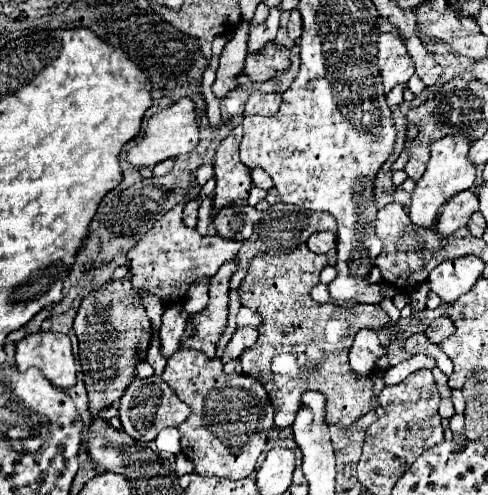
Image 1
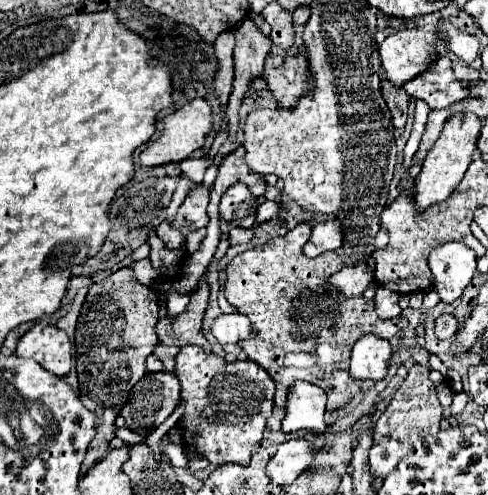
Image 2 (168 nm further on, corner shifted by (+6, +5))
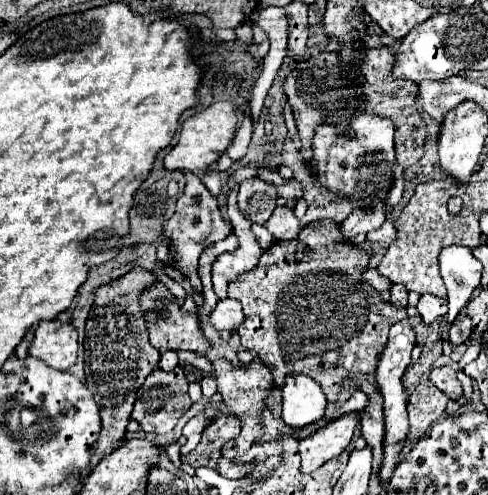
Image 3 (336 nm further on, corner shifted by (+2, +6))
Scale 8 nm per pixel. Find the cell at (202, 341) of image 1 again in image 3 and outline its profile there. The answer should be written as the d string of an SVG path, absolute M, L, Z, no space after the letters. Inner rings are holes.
M156 280L150 288L146 288L140 294L140 306L146 314L146 326L148 326L148 334L150 334L150 344L156 346L158 352L166 352L166 350L190 350L196 352L200 356L204 356L210 348L210 342L204 338L202 330L198 328L198 316L196 314L184 314L180 312L180 306L176 302L176 298L170 294L170 290Z

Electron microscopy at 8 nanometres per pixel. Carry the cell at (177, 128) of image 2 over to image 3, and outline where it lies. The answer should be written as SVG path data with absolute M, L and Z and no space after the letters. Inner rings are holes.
M216 102L204 112L190 116L182 124L178 144L164 158L166 170L182 170L182 172L188 170L188 172L200 172L200 174L206 172L212 164L218 162L218 158L232 144L236 126L238 126L238 106L234 102Z

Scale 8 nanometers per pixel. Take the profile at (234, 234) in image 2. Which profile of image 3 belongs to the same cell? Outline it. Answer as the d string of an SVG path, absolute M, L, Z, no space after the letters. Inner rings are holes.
M252 224L252 232L256 234L256 238L258 238L258 242L260 242L260 246L262 246L264 250L268 250L268 248L274 244L274 238L272 238L272 234L266 230L266 226L262 226L262 224Z

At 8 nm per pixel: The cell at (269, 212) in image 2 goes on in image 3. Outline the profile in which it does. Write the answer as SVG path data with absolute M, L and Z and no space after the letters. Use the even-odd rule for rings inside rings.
M278 206L274 210L274 214L270 216L270 220L266 222L266 228L270 230L270 234L276 240L292 240L292 238L296 238L300 234L302 224L300 224L300 220L294 216L294 212L290 208Z

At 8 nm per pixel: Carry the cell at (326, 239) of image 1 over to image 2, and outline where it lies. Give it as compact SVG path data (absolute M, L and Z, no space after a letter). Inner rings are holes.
M336 219L326 221L326 223L318 223L312 229L312 235L308 239L308 243L304 245L304 253L308 257L318 257L324 251L334 251L342 245L342 231L340 231L340 223Z

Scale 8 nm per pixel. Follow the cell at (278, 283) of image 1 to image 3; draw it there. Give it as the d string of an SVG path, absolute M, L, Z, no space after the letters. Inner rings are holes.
M328 220L304 226L296 240L274 242L273 246L262 254L256 268L252 268L246 274L240 274L236 280L228 284L228 296L242 302L244 308L244 322L236 330L240 334L242 346L256 354L260 362L264 362L264 366L270 366L270 372L274 374L274 386L282 388L286 376L290 374L304 374L322 386L328 402L338 400L346 376L356 376L360 372L372 374L376 370L378 354L382 354L382 346L386 346L388 342L390 322L394 326L396 322L408 318L406 308L396 308L390 302L384 302L380 298L380 292L362 280L362 272L368 268L368 262L374 252L346 244L338 226L334 228L336 244L328 246ZM300 244L316 252L306 252L298 260L296 250Z

